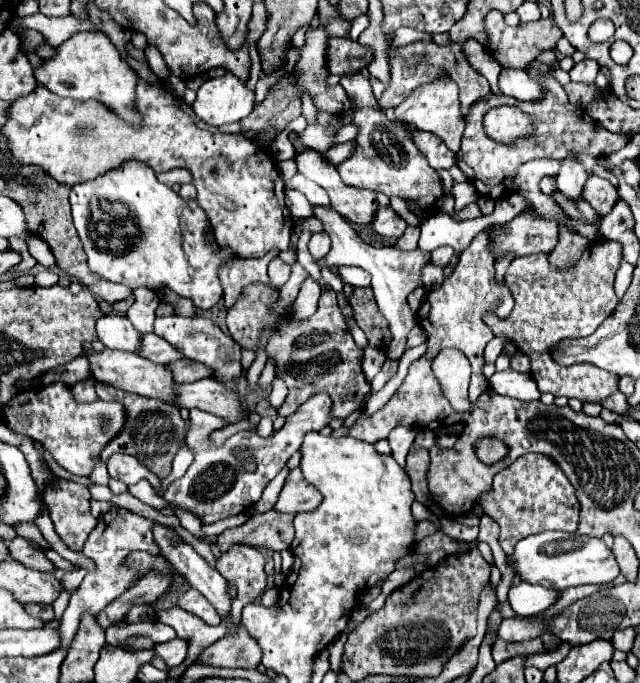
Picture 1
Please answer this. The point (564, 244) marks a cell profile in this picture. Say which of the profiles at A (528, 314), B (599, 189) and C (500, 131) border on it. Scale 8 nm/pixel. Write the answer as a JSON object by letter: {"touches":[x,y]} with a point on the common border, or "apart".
{"A":{"touches":[569,262]},"B":"apart","C":"apart"}

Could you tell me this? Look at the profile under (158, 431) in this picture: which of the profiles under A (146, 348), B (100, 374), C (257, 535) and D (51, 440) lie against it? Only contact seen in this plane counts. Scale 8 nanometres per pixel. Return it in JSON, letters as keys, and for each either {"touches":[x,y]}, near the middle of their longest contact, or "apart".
{"A":"apart","B":{"touches":[135,393]},"C":"apart","D":{"touches":[123,422]}}

